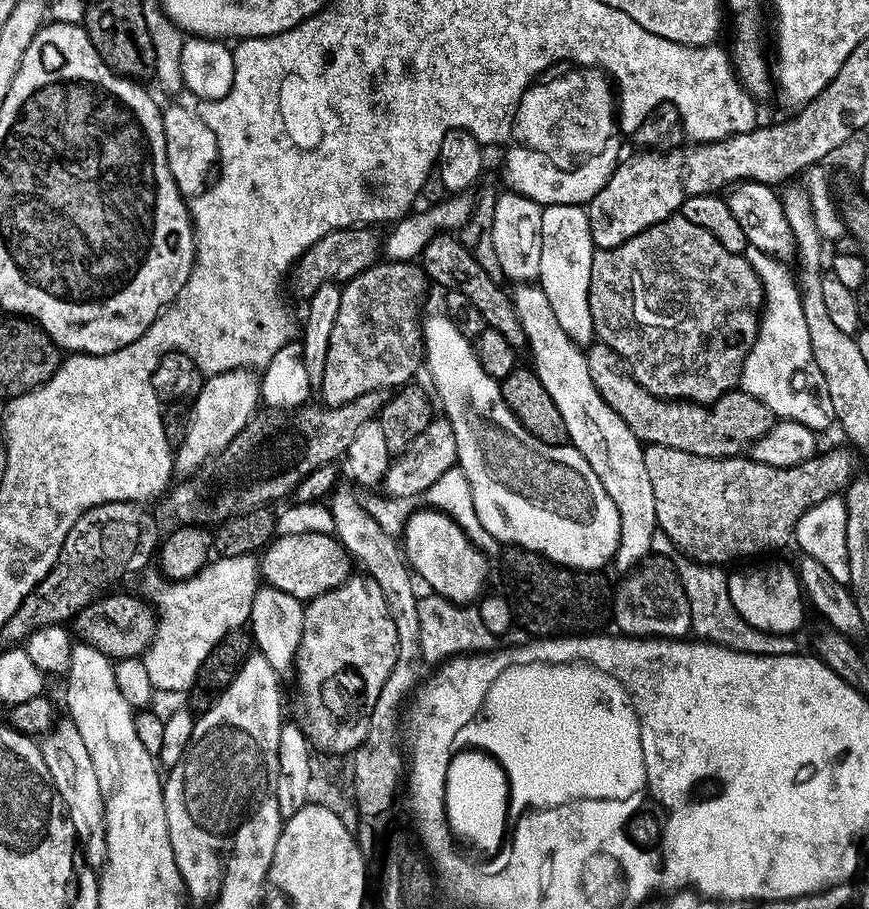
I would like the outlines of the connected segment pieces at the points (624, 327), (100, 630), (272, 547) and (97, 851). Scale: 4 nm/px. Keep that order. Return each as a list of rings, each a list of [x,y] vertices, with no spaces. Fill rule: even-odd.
[[[682,214],[667,216],[617,248],[596,248],[592,254],[588,305],[592,311],[595,339],[618,355],[633,380],[663,400],[691,401],[709,406],[722,394],[733,391],[740,383],[744,360],[749,357],[760,332],[763,304],[764,285],[757,281],[750,262],[743,255],[726,250],[710,230],[690,222]],[[636,268],[648,268],[648,272],[660,272],[660,276],[664,276],[668,268],[676,268],[676,276],[700,276],[700,288],[688,296],[688,300],[700,300],[700,316],[696,316],[698,312],[694,304],[690,310],[690,304],[686,304],[686,292],[682,292],[678,284],[674,284],[674,302],[666,304],[658,304],[658,298],[652,298],[652,288],[644,288],[644,284],[632,288],[628,276],[632,276]],[[611,324],[615,330],[614,342],[601,330]]]
[[[105,595],[93,604],[87,604],[82,611],[75,613],[74,625],[81,632],[83,639],[95,646],[103,656],[113,661],[125,660],[131,656],[140,658],[152,645],[156,637],[158,617],[153,607],[143,604],[136,596]]]
[[[324,533],[277,535],[272,543],[263,549],[260,558],[259,575],[261,572],[271,587],[282,590],[301,602],[310,601],[315,596],[339,588],[341,584],[347,584],[353,571],[351,568],[354,568],[347,549],[334,535]]]
[[[70,718],[63,719],[57,719],[51,731],[39,741],[40,753],[46,762],[46,770],[50,770],[50,778],[60,795],[59,803],[63,805],[72,820],[79,843],[83,848],[83,859],[85,856],[96,870],[100,870],[103,869],[104,861],[108,859],[104,837],[102,790],[98,790],[94,762],[90,762],[90,754],[86,754],[86,742],[82,742],[82,734],[78,734],[76,724]]]

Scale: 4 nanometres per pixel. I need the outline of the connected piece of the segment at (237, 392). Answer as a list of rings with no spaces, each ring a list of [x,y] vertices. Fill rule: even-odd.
[[[235,368],[205,379],[199,394],[193,399],[186,438],[178,445],[174,452],[174,472],[177,477],[189,476],[192,472],[203,469],[205,462],[215,453],[220,452],[244,428],[246,422],[256,414],[261,401],[259,377],[251,370]]]

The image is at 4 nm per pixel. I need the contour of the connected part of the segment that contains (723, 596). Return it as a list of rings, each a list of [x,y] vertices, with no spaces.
[[[684,562],[684,565],[679,565],[678,575],[690,606],[692,632],[699,639],[721,644],[724,648],[733,648],[736,652],[749,652],[755,656],[765,655],[765,633],[747,624],[738,614],[738,610],[734,610],[734,602],[730,602],[728,593],[728,572],[723,567]]]

